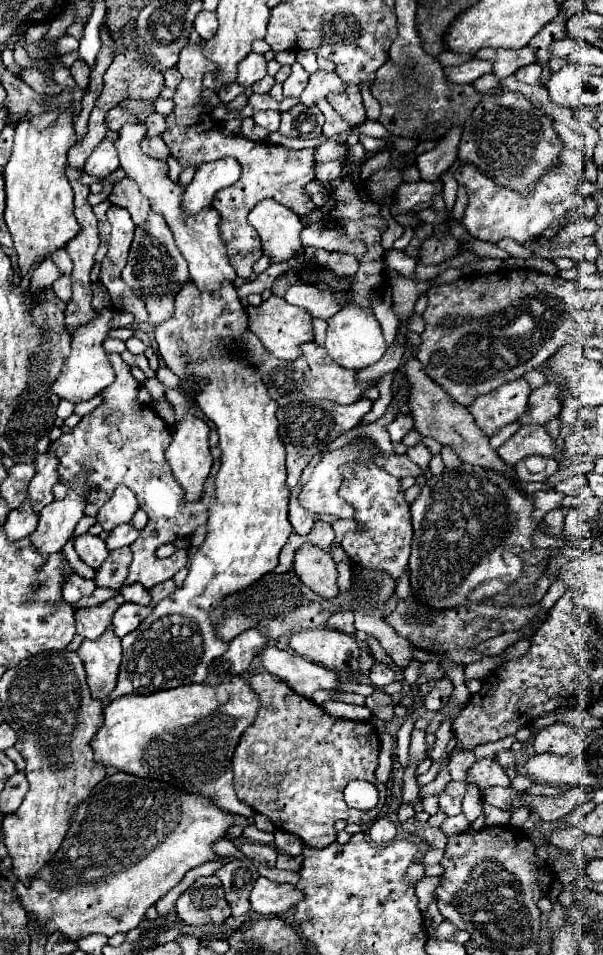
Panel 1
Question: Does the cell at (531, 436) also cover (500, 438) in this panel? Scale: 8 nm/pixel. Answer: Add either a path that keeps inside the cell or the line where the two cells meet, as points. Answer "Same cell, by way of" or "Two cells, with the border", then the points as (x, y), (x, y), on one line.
Two cells, with the border (496, 450), (504, 445), (521, 426)

